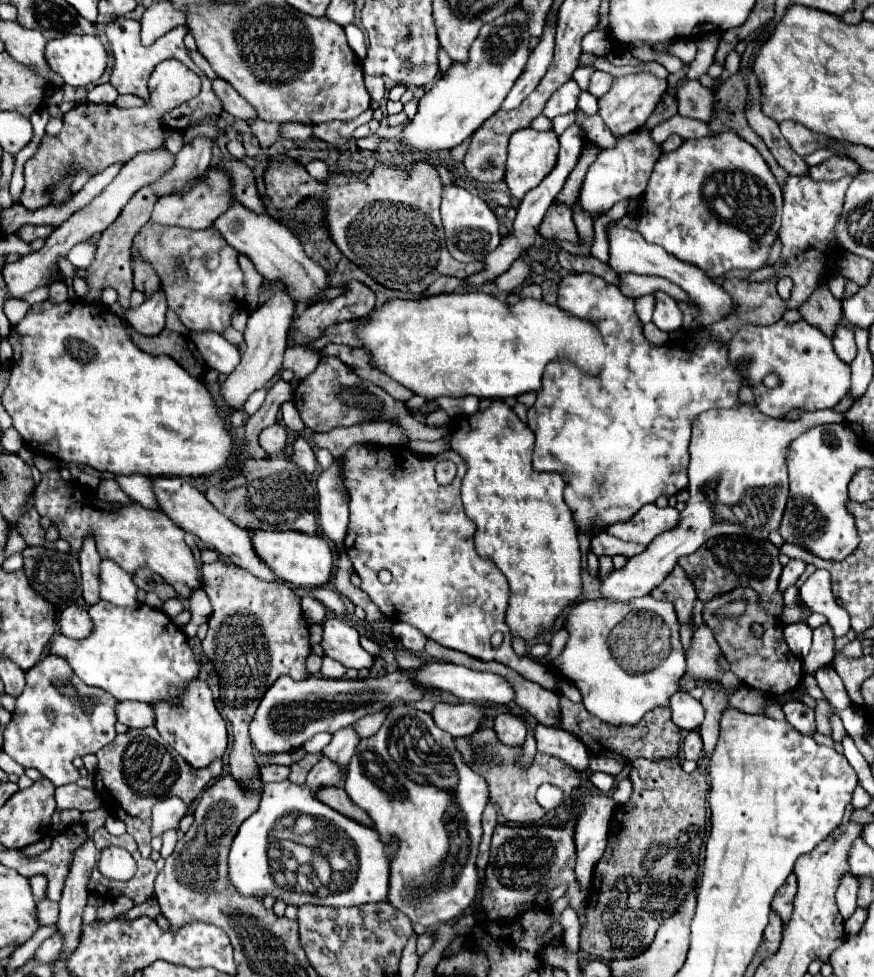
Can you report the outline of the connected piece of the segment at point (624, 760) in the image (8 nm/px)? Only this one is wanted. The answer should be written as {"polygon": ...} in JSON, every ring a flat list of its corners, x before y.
{"polygon":[[557,694,559,698,559,708,561,708,561,720,557,728,567,730,571,734,577,734,577,738,587,746,591,756,603,756,603,758,613,758,621,762,623,766,631,764,637,758,647,758,647,760,675,760,679,756,679,746,683,732,673,726,669,718,669,708,653,708,649,710,639,724,635,726,609,726,589,714,583,706,583,702,571,702,563,694]]}

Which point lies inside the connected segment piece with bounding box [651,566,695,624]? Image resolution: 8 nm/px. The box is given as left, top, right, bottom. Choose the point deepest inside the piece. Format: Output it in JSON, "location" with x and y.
{"location":[677,588]}

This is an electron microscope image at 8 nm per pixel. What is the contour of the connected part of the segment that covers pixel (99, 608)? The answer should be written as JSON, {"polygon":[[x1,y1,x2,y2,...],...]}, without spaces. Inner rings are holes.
{"polygon":[[105,600,89,606,93,630,87,638,73,640,65,634,55,634,49,644,49,654,65,658,73,674,87,686,97,686,117,700,157,702,169,698,169,686,181,686,197,678,197,662,187,644,187,636,171,618,145,604,139,608,121,608]]}

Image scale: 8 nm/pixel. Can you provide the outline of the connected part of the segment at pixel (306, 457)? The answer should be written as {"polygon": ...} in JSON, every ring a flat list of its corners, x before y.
{"polygon":[[297,436,295,444,293,444,293,454,291,454,291,460,303,468,307,474,313,474,315,468,317,468,317,460,315,460,315,454,311,450,311,446,307,444,307,440,303,436]]}

